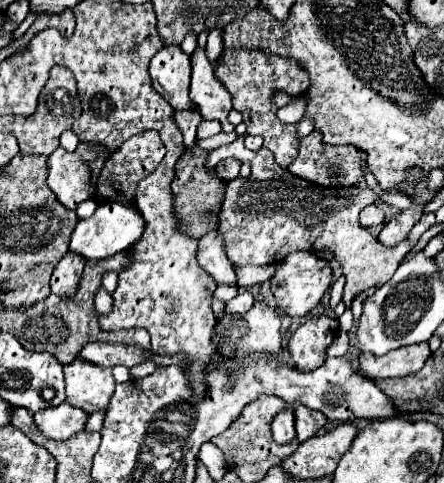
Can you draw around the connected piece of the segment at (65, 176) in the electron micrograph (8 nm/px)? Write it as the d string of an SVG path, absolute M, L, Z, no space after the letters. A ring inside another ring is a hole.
M80 142L76 152L68 152L62 146L58 146L50 158L48 158L48 176L46 184L56 194L56 198L70 210L76 210L76 206L88 198L94 196L94 184L100 176L100 170L104 168L108 160L109 152L102 147L102 144L86 144ZM96 160L96 162L94 162Z

